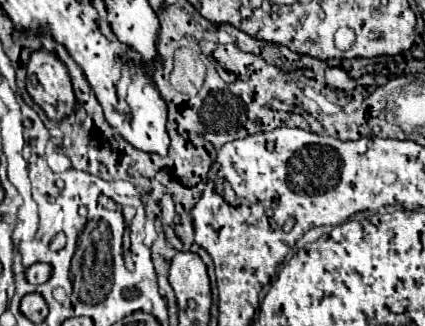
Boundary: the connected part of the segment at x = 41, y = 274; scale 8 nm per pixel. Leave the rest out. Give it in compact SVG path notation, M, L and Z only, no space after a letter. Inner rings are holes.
M32 264L26 268L26 280L30 284L42 284L50 278L50 266L48 264Z

